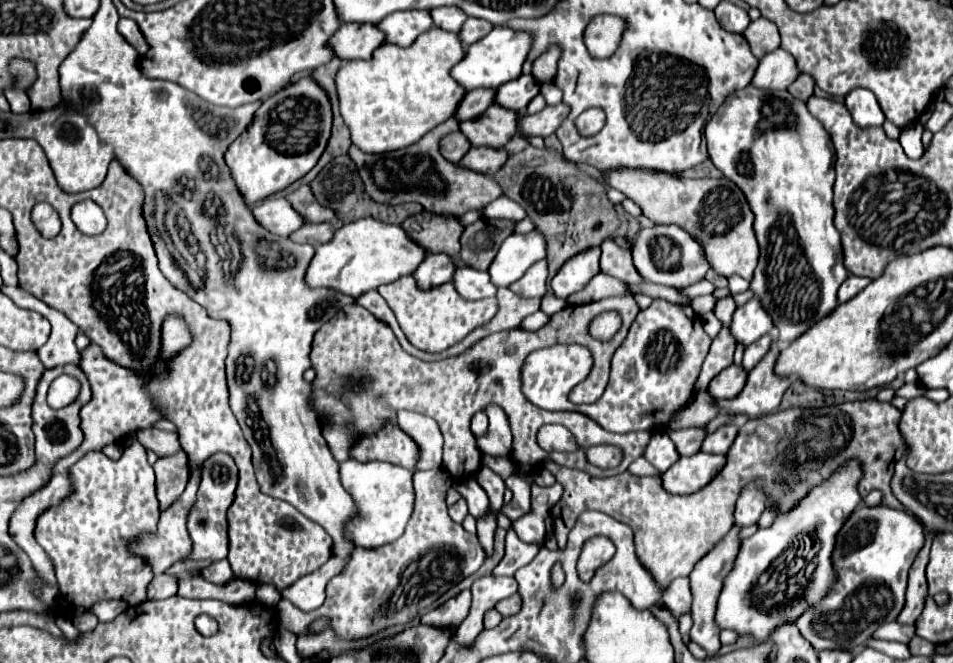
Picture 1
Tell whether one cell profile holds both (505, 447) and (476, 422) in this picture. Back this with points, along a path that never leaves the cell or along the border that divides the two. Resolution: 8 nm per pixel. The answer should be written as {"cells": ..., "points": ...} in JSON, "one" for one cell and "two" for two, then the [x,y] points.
{"cells":"two","points":[[476,437],[487,436],[488,430],[490,430],[489,420],[487,414],[484,411]]}

